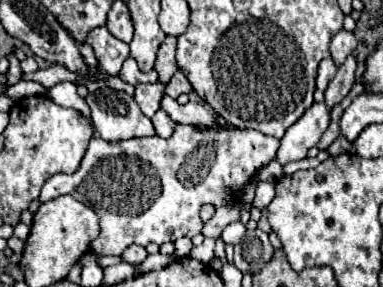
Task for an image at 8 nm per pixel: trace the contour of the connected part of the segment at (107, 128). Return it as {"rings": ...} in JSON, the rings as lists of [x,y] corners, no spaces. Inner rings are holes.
{"rings":[[[101,86],[99,90],[89,92],[85,102],[91,108],[91,122],[95,126],[95,132],[103,140],[119,142],[157,134],[151,120],[125,92]]]}

